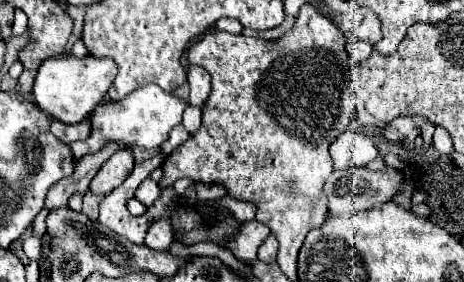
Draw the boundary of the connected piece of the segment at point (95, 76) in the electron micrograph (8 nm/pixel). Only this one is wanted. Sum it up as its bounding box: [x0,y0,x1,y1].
[33,55,117,125]

